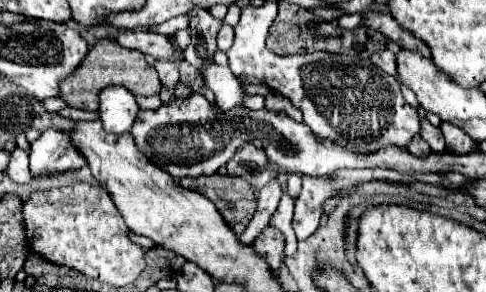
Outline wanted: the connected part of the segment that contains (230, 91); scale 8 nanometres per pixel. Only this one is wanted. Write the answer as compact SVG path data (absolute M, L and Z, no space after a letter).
M209 65L201 69L207 87L215 93L215 105L221 111L231 111L237 103L243 103L249 109L263 109L263 95L245 97L241 89L241 81L231 73L229 67L221 65Z

